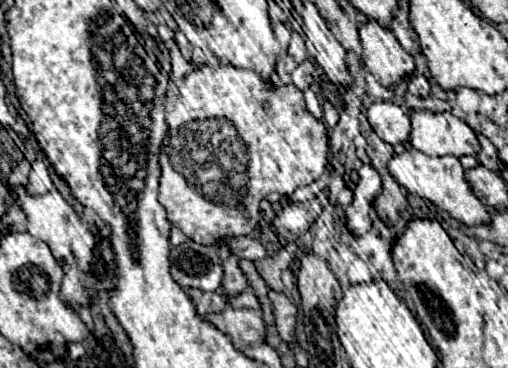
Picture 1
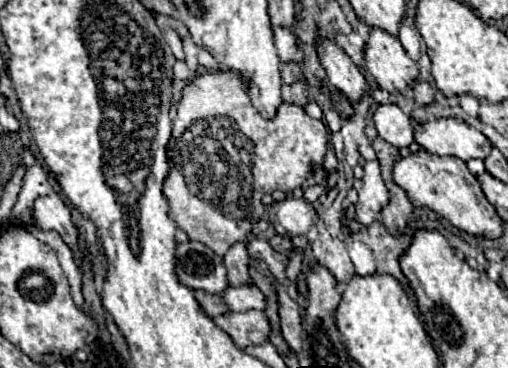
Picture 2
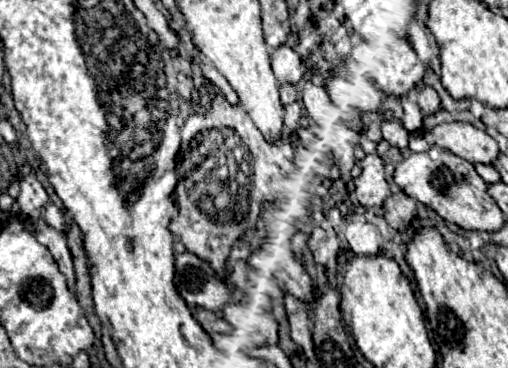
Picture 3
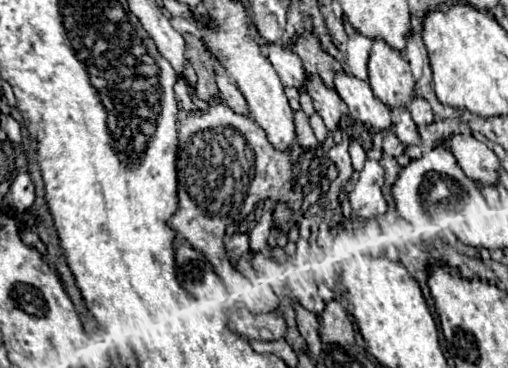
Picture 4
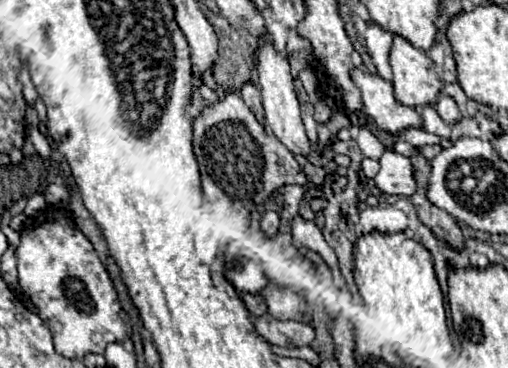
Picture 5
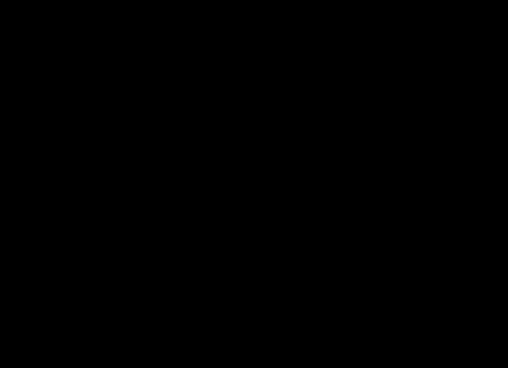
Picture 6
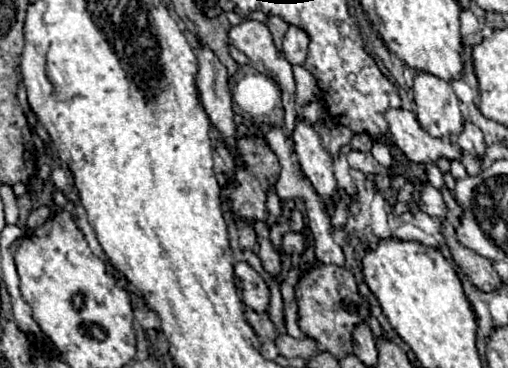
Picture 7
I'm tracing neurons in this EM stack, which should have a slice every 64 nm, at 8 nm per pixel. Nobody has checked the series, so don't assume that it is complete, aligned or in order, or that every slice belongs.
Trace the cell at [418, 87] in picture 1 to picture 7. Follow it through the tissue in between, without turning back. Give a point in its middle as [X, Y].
[472, 138]

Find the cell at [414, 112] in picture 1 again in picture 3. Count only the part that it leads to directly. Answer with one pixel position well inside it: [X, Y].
[463, 140]

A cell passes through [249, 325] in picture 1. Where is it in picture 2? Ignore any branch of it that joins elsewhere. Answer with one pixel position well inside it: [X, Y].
[237, 325]

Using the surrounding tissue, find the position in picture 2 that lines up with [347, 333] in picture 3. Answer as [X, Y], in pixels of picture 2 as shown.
[345, 337]

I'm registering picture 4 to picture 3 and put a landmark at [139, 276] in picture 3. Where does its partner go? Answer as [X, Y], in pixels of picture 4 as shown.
[133, 272]

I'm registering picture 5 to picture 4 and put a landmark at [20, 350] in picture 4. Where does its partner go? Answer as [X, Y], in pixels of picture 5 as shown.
[63, 342]

